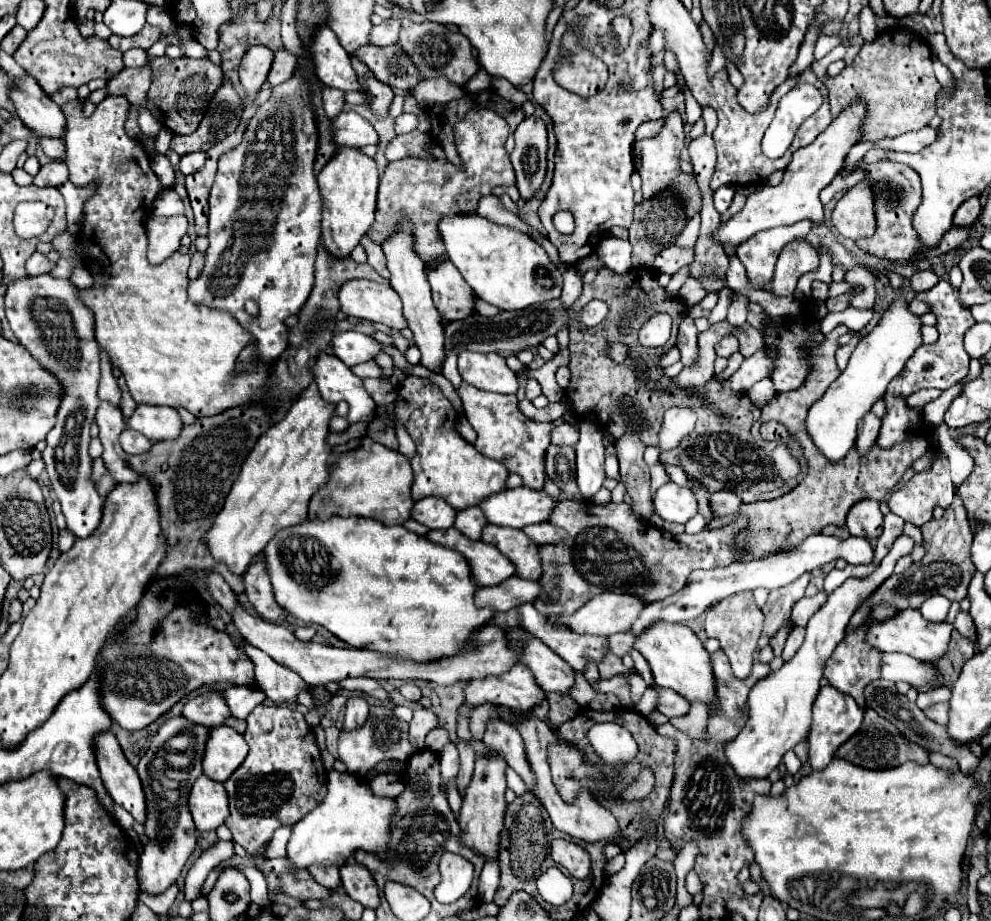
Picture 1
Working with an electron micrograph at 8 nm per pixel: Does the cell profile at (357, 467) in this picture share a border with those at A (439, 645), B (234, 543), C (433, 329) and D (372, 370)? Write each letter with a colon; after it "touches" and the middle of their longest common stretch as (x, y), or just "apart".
A: touches (355, 516)
B: touches (323, 485)
C: apart
D: apart

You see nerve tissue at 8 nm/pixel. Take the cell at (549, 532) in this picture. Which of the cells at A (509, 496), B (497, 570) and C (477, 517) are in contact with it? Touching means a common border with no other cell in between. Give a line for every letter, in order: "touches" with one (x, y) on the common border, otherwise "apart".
A: touches (536, 523)
B: apart
C: apart

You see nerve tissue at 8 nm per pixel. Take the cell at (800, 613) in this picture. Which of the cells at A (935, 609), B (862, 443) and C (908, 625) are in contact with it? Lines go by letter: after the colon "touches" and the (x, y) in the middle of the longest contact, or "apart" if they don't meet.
A: apart
B: apart
C: apart

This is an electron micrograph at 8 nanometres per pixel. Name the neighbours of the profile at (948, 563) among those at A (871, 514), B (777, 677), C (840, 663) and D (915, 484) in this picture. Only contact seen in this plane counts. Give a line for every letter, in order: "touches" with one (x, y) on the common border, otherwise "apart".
A: apart
B: touches (866, 600)
C: touches (856, 628)
D: touches (952, 501)

